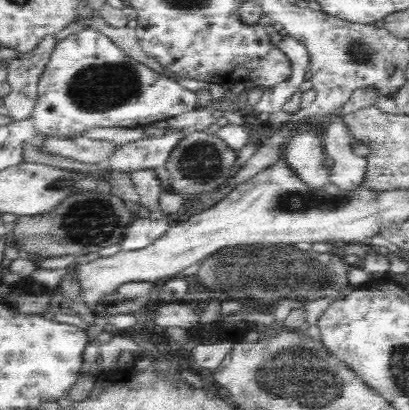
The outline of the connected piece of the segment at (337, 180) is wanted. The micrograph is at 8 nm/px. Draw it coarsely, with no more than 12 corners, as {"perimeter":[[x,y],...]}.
{"perimeter":[[342,119],[323,144],[333,160],[329,182],[341,191],[360,187],[366,159],[356,155]]}

